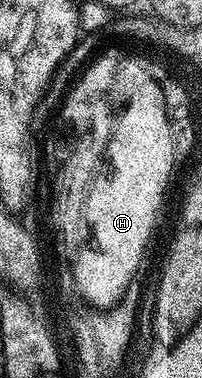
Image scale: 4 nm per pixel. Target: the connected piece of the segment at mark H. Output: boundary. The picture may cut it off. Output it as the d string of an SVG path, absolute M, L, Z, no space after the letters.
M141 88L141 92L137 92L136 98L133 99L133 104L129 104L129 112L125 112L125 166L112 169L109 178L104 181L98 181L96 188L93 188L93 196L89 196L89 220L93 224L93 250L85 252L85 256L81 256L81 264L71 275L74 282L77 284L77 290L82 299L92 306L112 306L117 303L128 283L138 275L137 267L141 264L141 259L145 256L145 247L149 244L149 239L153 236L153 227L157 224L157 214L162 211L161 203L163 202L163 190L171 185L171 179L166 175L169 171L169 166L175 162L173 154L173 125L169 123L169 113L165 110L165 88Z

